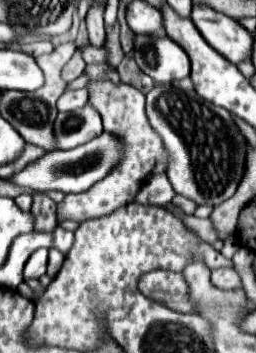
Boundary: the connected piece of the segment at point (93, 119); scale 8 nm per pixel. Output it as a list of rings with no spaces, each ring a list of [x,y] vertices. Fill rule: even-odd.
[[[90,103],[70,113],[58,113],[54,133],[58,139],[58,149],[74,149],[82,143],[88,143],[102,135],[100,113]]]

